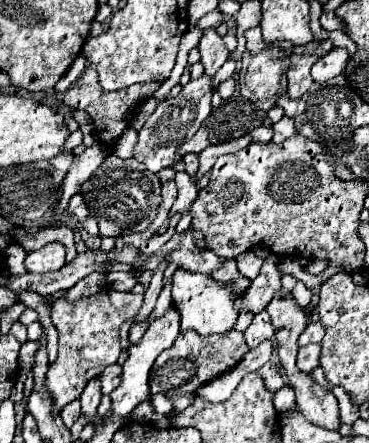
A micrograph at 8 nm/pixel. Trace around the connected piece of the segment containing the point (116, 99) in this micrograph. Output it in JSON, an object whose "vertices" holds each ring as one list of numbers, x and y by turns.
{"vertices":[[87,67,85,73,75,81,75,85,71,85,71,89,65,93,63,103,65,103,67,107,75,107,75,109,87,111,87,113,91,115,95,127,97,127,97,137,99,137,99,141,101,141,103,145,107,145,109,149,113,149,113,145,117,143,117,139,121,137,121,133,131,125,131,119,133,119,135,109,137,109,145,99,149,99,161,85,163,85,163,81,155,81,155,83,137,83,137,85,119,89,119,91,105,91,105,89,99,85,95,67]]}

